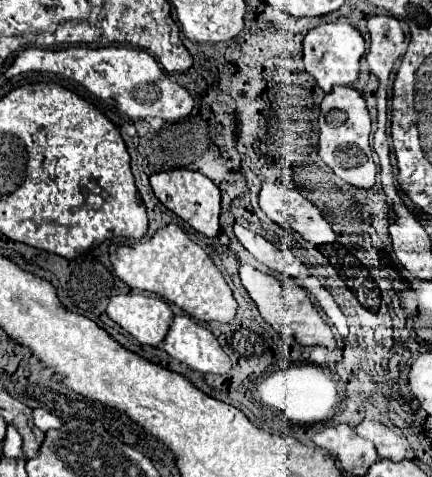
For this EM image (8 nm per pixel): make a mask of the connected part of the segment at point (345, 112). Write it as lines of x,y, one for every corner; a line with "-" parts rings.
336,86
324,96
320,104
320,158
348,184
356,188
372,188
376,180
376,166
372,162
372,148
368,144
370,136
370,114
364,96
354,88

